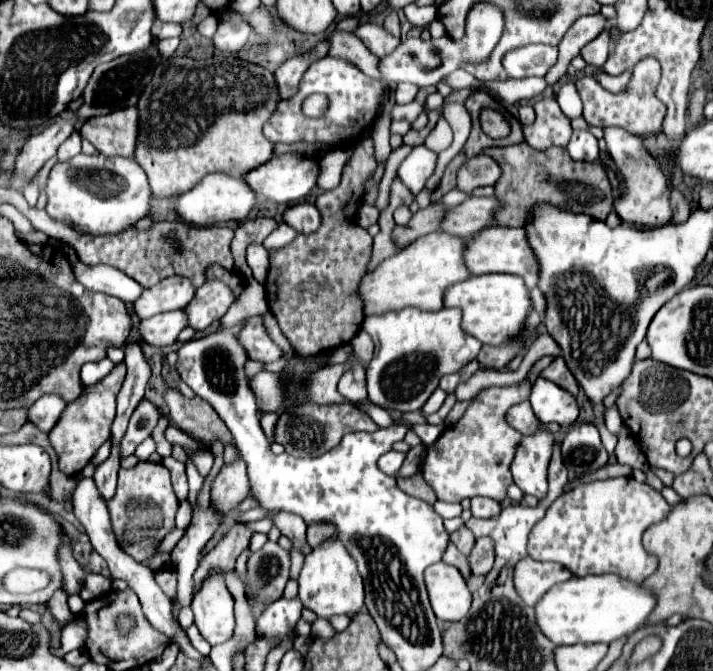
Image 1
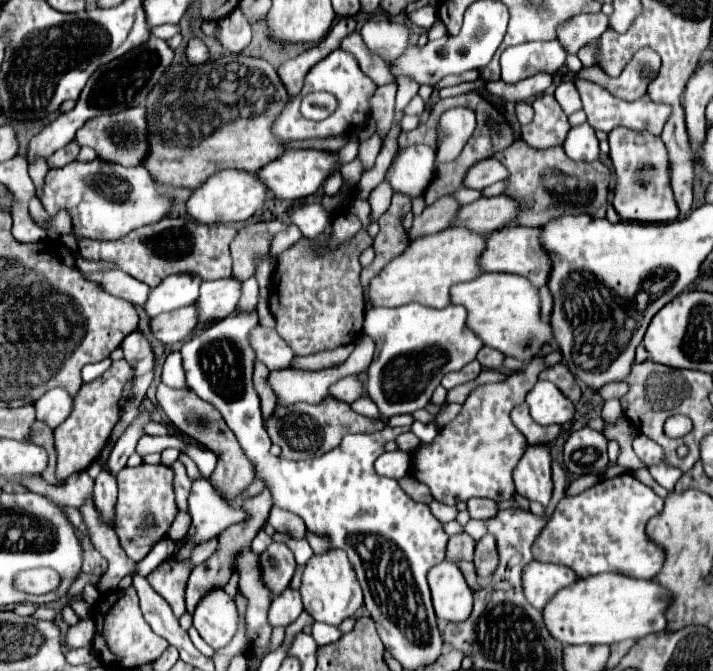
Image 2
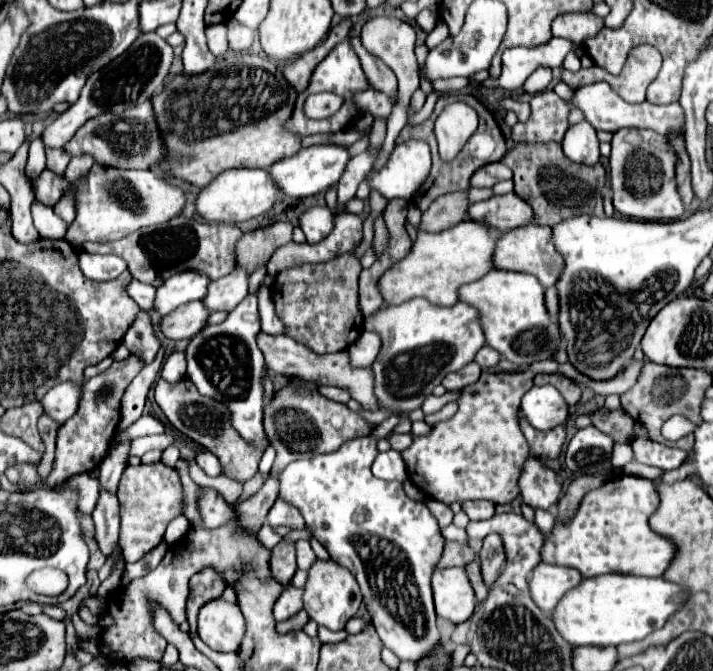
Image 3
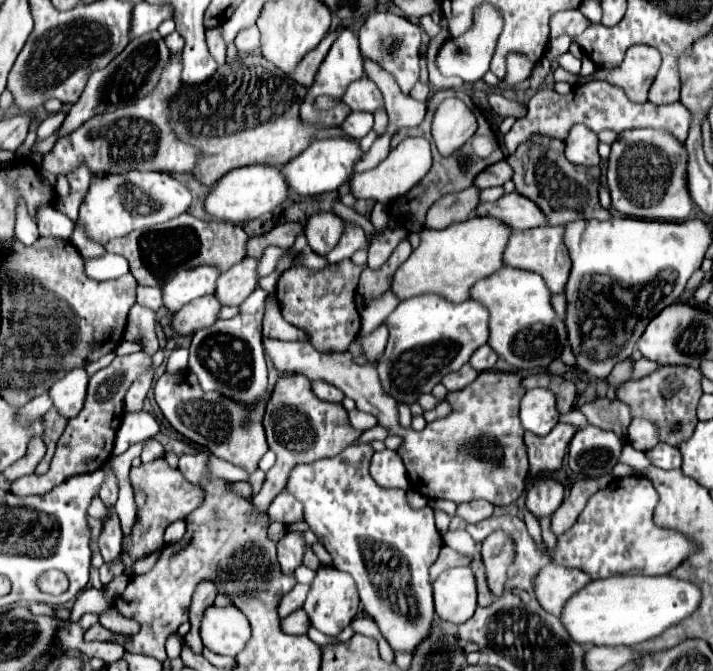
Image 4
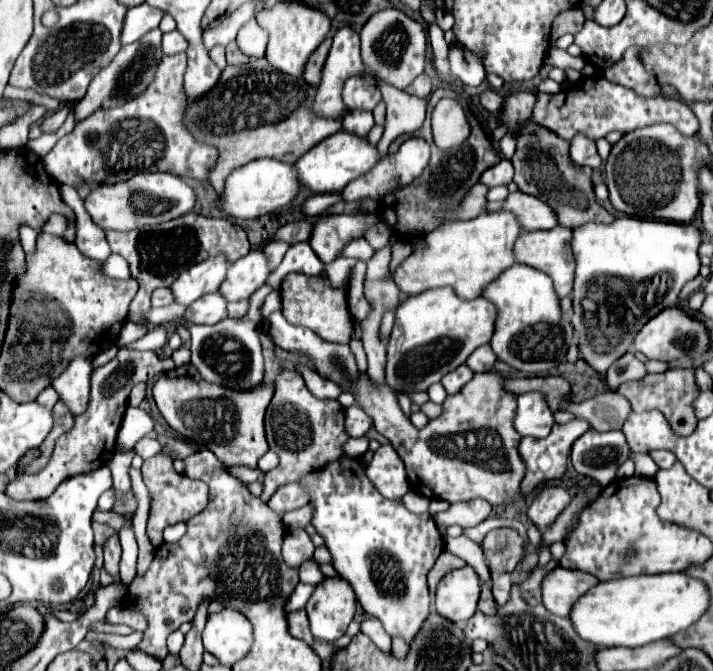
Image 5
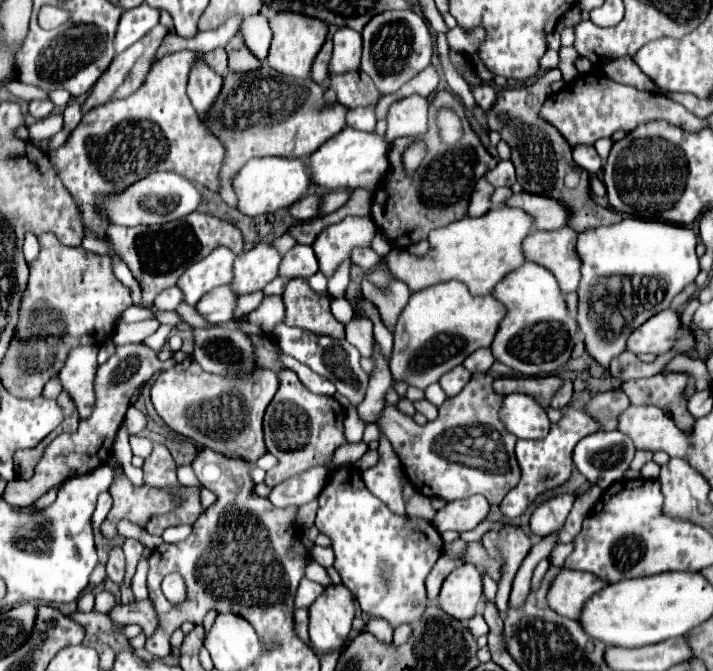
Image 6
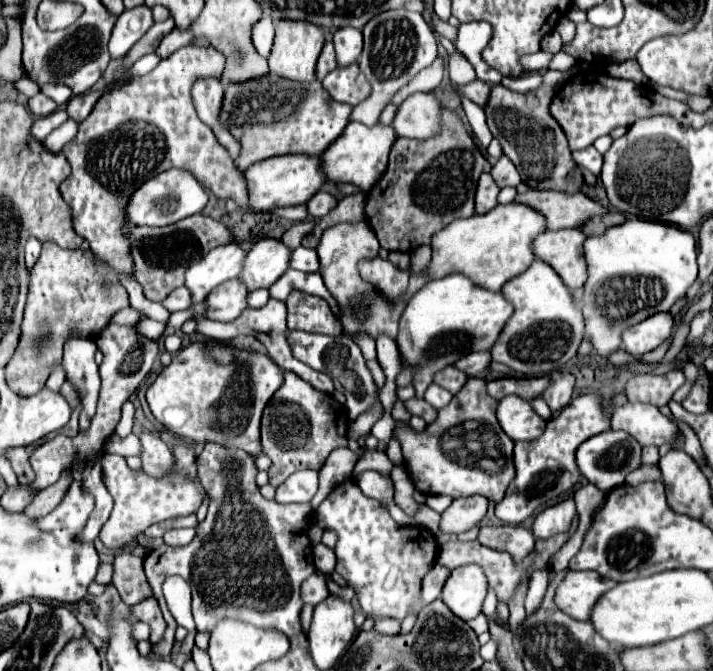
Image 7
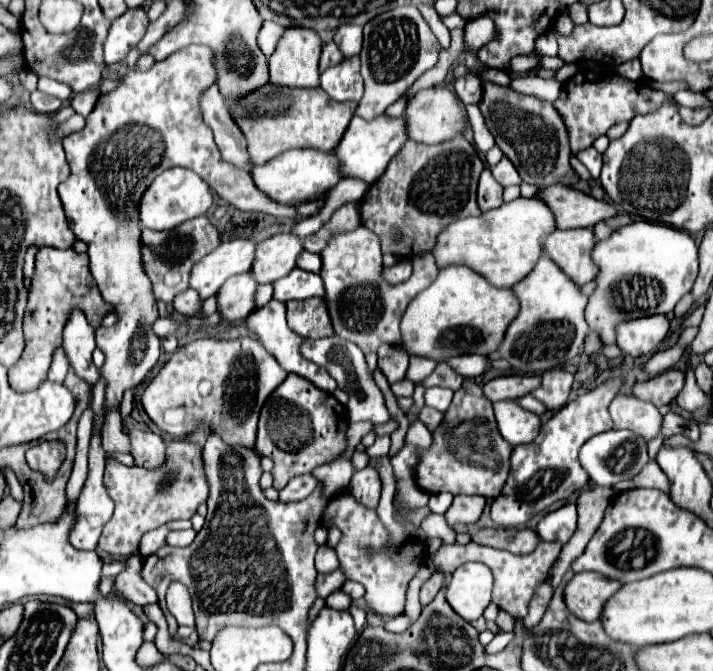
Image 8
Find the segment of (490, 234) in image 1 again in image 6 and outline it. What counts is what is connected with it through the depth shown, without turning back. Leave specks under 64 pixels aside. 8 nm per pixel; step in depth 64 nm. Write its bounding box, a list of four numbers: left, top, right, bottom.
[524,226,580,294]

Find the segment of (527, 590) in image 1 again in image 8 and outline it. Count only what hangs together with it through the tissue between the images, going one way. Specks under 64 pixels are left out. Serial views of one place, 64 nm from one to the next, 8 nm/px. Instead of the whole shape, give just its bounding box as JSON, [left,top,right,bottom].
[564,572,622,622]

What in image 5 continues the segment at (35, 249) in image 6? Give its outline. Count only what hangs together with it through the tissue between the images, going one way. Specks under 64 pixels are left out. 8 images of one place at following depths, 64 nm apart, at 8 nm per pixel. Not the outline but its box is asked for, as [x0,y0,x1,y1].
[20,226,36,254]

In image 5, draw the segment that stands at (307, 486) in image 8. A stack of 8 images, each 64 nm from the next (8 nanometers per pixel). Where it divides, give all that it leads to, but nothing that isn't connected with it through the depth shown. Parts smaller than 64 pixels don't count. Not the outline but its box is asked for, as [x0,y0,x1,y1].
[268,482,310,514]

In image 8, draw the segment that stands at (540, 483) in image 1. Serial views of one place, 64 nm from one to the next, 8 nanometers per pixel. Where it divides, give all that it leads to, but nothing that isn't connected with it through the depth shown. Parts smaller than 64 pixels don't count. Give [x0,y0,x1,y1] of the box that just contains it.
[536,504,576,544]

